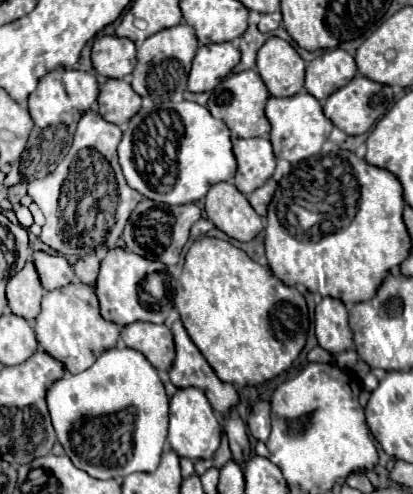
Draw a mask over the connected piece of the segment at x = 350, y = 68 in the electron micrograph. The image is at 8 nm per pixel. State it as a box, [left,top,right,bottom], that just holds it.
[306,48,356,100]

